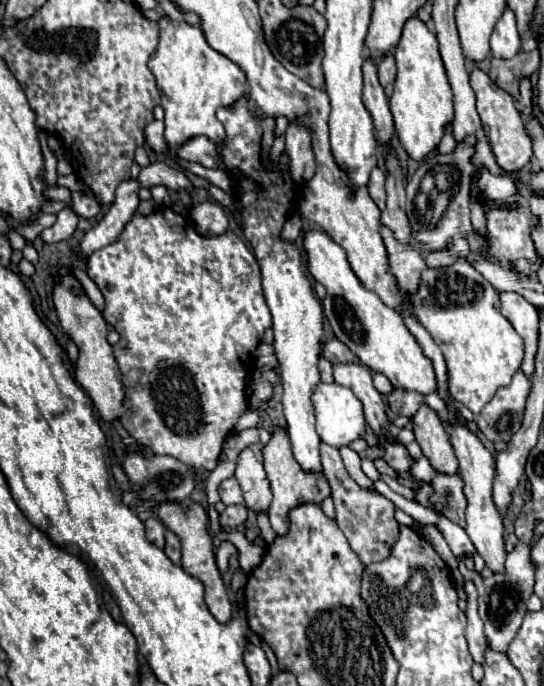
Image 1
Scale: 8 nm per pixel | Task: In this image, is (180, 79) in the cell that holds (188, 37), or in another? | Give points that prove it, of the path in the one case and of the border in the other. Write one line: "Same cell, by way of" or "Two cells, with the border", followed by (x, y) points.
Same cell, by way of (177, 58)

